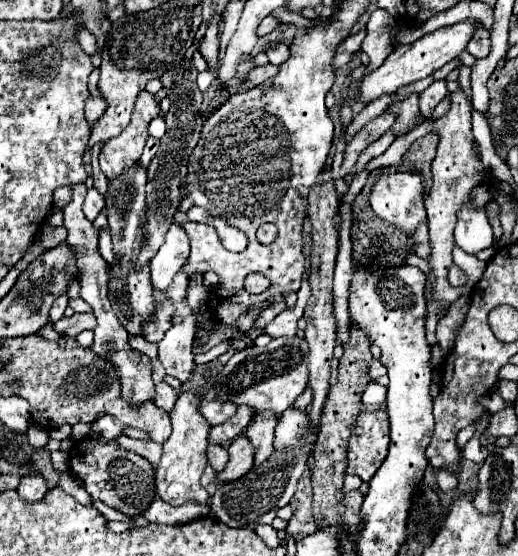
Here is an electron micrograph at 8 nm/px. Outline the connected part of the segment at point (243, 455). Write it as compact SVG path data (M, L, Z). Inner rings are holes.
M238 437L230 443L228 447L228 467L224 471L220 471L216 475L214 483L230 483L234 479L240 479L242 475L246 475L252 469L252 461L254 461L254 449L250 445L250 441L246 437Z

